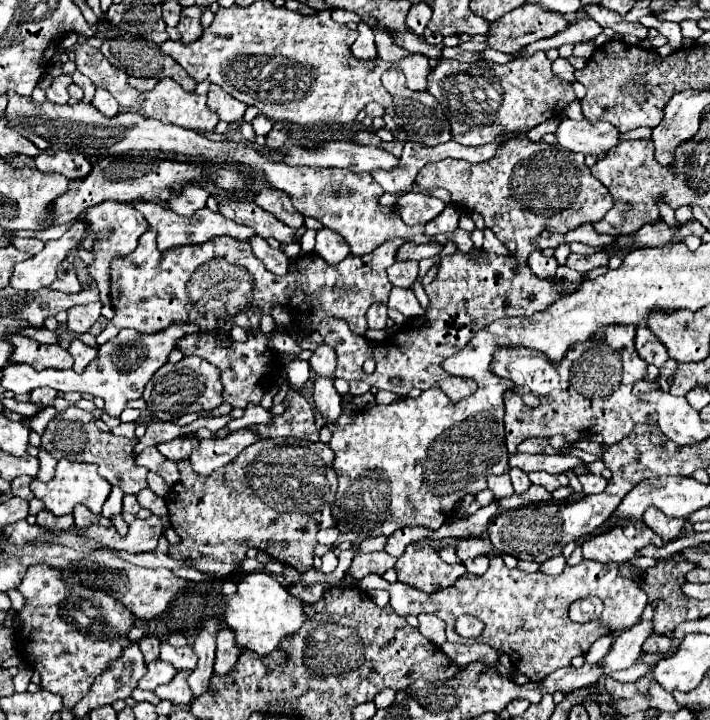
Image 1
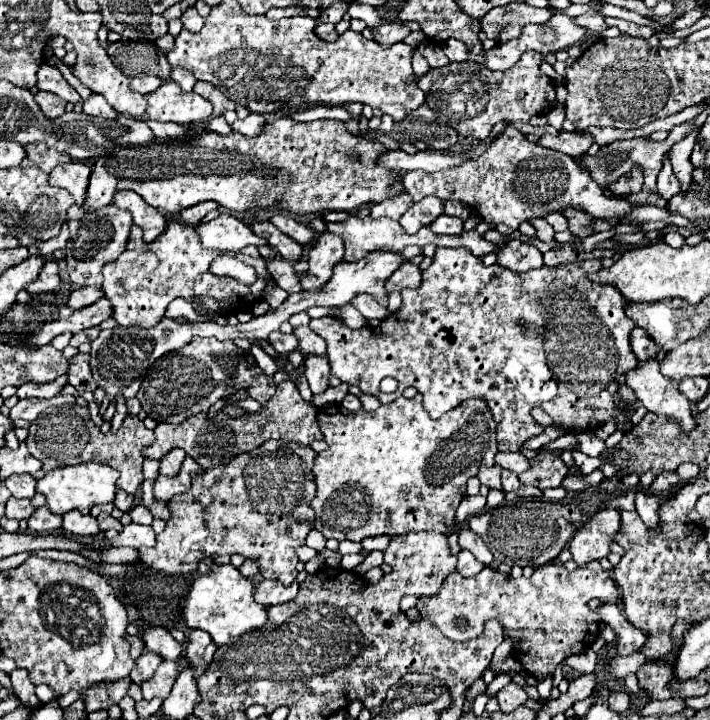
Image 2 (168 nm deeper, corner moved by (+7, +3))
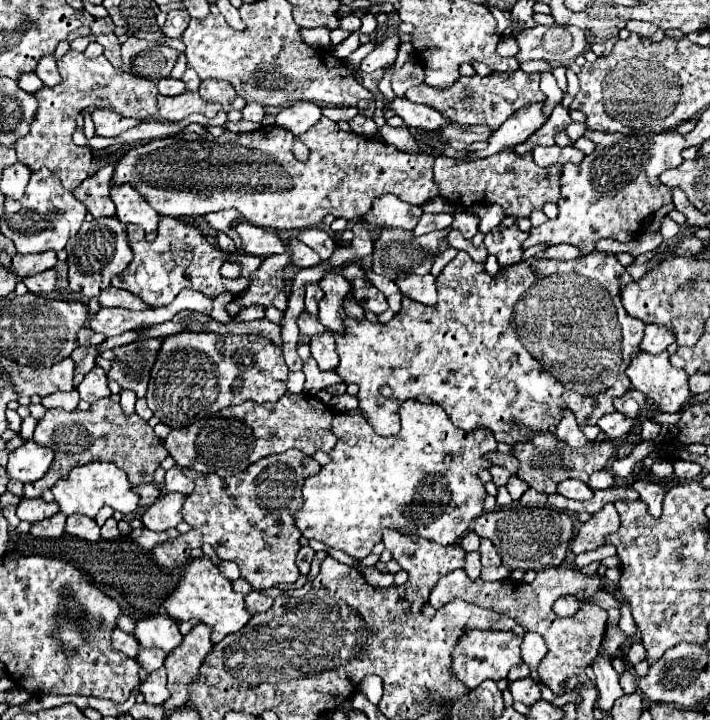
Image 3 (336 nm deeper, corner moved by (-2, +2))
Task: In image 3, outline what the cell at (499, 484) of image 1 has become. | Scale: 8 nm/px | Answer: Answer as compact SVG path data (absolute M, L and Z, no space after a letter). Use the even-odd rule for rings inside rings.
M493 465L493 467L489 469L489 473L493 475L493 483L495 483L497 487L507 485L507 481L509 481L509 477L511 477L511 473L509 473L505 467L497 467L497 465Z

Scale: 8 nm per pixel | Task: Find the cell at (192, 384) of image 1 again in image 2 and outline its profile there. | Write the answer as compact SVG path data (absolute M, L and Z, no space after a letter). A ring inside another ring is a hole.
M198 338L198 340L192 340L190 344L186 344L184 348L180 348L178 352L168 352L166 356L162 356L162 360L156 360L152 364L152 368L148 370L136 398L140 400L142 410L152 420L156 420L156 422L184 422L186 418L190 418L198 412L206 412L218 400L228 398L240 390L246 390L250 398L258 400L260 404L266 404L274 396L276 384L274 384L272 376L266 376L262 372L262 368L246 364L244 350L240 350L234 342L220 342L216 338Z

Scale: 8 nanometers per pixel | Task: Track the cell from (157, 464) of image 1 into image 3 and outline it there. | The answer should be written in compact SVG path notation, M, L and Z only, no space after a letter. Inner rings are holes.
M287 391L275 403L257 405L253 401L245 401L241 405L225 407L219 413L205 417L203 421L197 421L189 427L173 429L163 445L181 467L189 467L201 473L237 475L261 457L283 453L293 447L305 455L313 455L315 451L329 453L337 441L331 433L331 419L333 411L315 395L295 395Z

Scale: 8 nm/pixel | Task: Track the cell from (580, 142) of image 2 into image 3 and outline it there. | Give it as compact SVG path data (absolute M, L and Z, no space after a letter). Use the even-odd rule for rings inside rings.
M551 145L551 147L535 147L533 149L533 159L539 167L547 167L547 165L565 165L565 163L581 163L585 157L583 151L579 151L577 147L559 147L559 145Z

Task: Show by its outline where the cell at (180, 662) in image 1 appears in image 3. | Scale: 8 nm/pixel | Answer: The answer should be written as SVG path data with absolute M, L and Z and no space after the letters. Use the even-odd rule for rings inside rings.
M153 615L137 621L135 639L141 647L159 647L165 653L177 649L183 641L179 625L167 615Z

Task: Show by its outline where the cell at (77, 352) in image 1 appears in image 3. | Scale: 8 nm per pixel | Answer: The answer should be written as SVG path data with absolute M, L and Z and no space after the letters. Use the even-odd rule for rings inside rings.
M95 365L95 367L91 369L91 373L85 375L85 379L83 379L81 385L77 387L77 391L79 391L81 399L85 399L87 403L93 403L93 401L97 401L97 399L101 399L101 397L109 397L111 391L109 391L109 387L107 387L105 369L99 367L99 365Z

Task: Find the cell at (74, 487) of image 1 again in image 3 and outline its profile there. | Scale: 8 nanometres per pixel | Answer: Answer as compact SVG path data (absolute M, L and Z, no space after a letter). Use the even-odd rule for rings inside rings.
M87 463L83 467L75 467L67 477L59 479L51 487L51 491L55 495L55 503L65 515L79 513L79 515L95 517L103 505L109 505L115 511L121 511L123 515L127 515L137 509L137 501L139 501L139 495L133 493L131 483L127 481L127 475L117 465L111 465L111 463Z

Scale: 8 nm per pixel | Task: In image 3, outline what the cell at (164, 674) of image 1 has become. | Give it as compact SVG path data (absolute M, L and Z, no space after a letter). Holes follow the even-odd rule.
M141 649L137 661L145 669L145 673L153 673L159 667L163 667L165 657L167 657L167 653L163 653L161 649Z

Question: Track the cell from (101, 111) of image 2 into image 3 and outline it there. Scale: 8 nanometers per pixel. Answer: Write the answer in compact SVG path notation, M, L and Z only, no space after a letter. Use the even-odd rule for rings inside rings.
M95 109L91 119L95 123L95 133L103 135L103 137L117 137L123 131L127 131L129 127L135 127L139 123L131 117L121 117L119 113L115 113L111 109Z

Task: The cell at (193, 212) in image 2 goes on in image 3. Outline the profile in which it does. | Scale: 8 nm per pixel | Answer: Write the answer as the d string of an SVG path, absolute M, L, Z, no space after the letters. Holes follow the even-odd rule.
M225 209L225 211L217 211L217 213L209 213L203 217L207 221L207 225L211 229L221 229L221 231L227 231L237 219L239 219L239 213L235 213L235 209Z

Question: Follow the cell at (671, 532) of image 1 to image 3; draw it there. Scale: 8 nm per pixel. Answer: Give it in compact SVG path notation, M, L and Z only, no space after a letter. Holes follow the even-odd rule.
M649 479L635 481L633 489L639 493L639 499L647 505L649 513L659 519L661 517L661 503L663 503L663 497L665 497L665 489L659 483L649 481Z

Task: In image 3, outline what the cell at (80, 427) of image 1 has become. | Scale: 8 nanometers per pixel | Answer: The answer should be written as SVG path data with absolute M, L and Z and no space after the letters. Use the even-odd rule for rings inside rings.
M99 399L91 403L87 411L63 411L63 409L49 409L47 415L37 423L33 441L53 449L55 459L51 469L45 477L25 485L25 497L39 497L45 489L51 489L59 477L65 477L73 467L85 465L91 461L111 461L119 469L123 469L129 477L131 485L145 485L153 483L153 473L159 463L169 455L163 447L163 441L153 433L153 427L143 421L139 415L133 413L125 417L121 413L119 403L107 399Z

